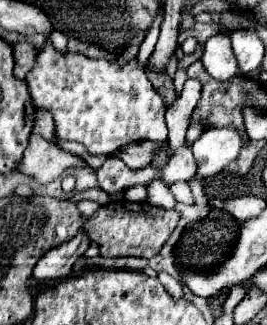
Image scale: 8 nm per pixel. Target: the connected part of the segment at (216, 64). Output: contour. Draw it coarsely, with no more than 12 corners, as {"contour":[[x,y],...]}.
{"contour":[[230,37],[208,39],[202,65],[218,81],[242,75]]}

